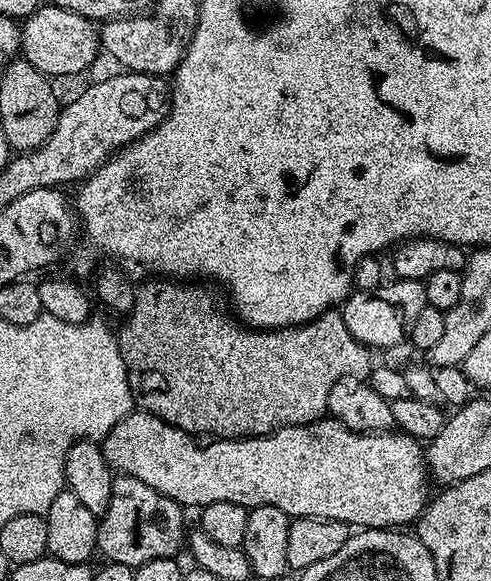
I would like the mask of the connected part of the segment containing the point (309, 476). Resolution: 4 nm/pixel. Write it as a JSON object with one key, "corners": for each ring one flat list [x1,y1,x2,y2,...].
{"corners":[[135,408,127,417,120,419,112,431,103,437,100,444,102,454,106,462,110,464,111,470,115,474,132,479,140,479,140,483,148,483,152,491,160,491,168,499,172,499,177,505,189,507,201,507,211,505,212,503,236,503,243,505,248,511,267,505,268,507,280,507,290,518,296,517,323,517,329,521,342,521,345,525,351,527,361,527,362,529,394,529,395,527,406,527,409,523,417,522,422,510,428,504,428,492,426,493,426,481,428,482,428,466,424,456,423,446,415,437,409,437,406,433,394,431,379,431,376,433,357,433,348,427,344,427,340,422,333,419,319,419,308,423,307,425,293,425,277,429,275,433,268,434,267,437,240,437,237,439,214,439,209,443,211,445,197,445,195,438,186,433,183,429,172,427,164,419,146,412,144,409]]}

